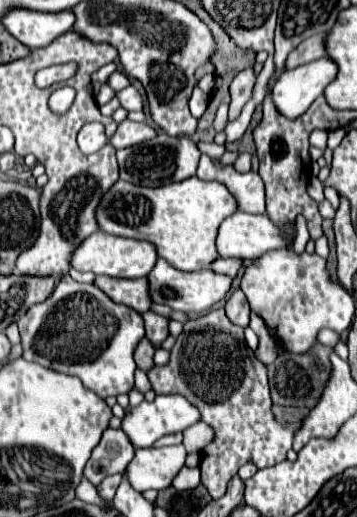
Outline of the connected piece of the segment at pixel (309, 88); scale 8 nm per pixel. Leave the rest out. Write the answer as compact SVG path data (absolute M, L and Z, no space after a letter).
M320 58L292 70L286 70L272 88L274 104L286 118L298 118L310 104L324 94L324 88L336 78L338 66L332 58Z

